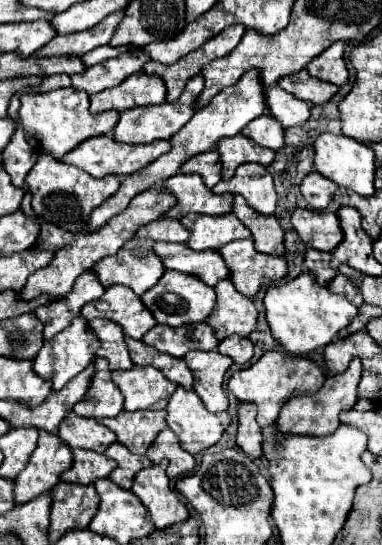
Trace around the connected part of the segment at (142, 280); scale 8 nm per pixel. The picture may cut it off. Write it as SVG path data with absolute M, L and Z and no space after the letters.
M139 236L139 256L137 250L121 248L115 256L107 256L95 264L93 270L105 288L123 284L129 286L137 296L143 296L165 274L165 266L155 254L153 246L155 240Z

